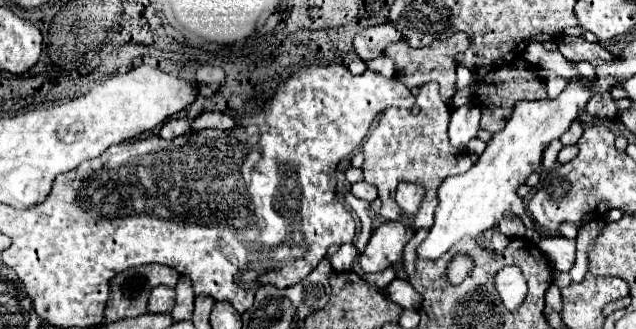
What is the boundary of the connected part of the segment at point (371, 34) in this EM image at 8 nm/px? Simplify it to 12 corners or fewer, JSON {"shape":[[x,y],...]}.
{"shape":[[391,23],[353,37],[359,59],[371,61],[385,45],[403,39]]}

